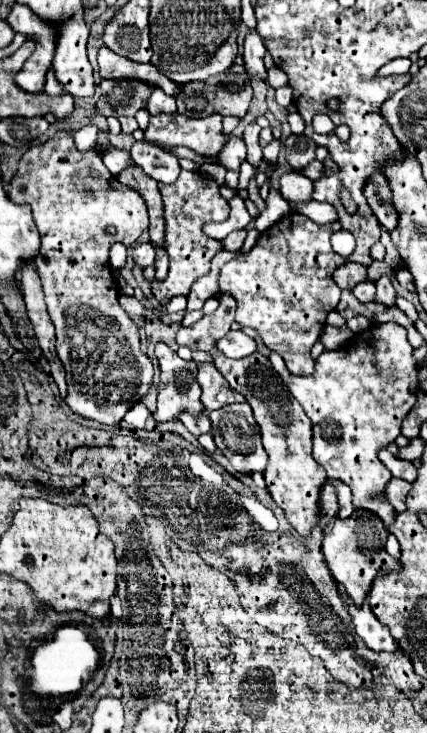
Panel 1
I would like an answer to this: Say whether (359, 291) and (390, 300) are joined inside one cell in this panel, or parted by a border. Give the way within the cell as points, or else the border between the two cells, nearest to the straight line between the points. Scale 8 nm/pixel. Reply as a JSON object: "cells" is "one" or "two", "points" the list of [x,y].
{"cells":"two","points":[[374,301],[376,295],[375,283]]}

